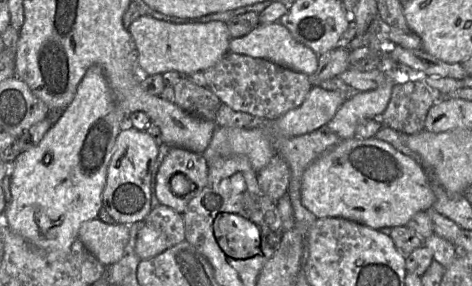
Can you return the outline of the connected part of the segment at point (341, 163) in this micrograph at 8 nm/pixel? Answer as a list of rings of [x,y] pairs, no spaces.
[[[375,137],[340,140],[307,167],[301,182],[301,202],[318,219],[344,218],[375,230],[406,226],[417,212],[426,212],[433,208],[435,199],[435,193],[424,168],[389,143]]]

